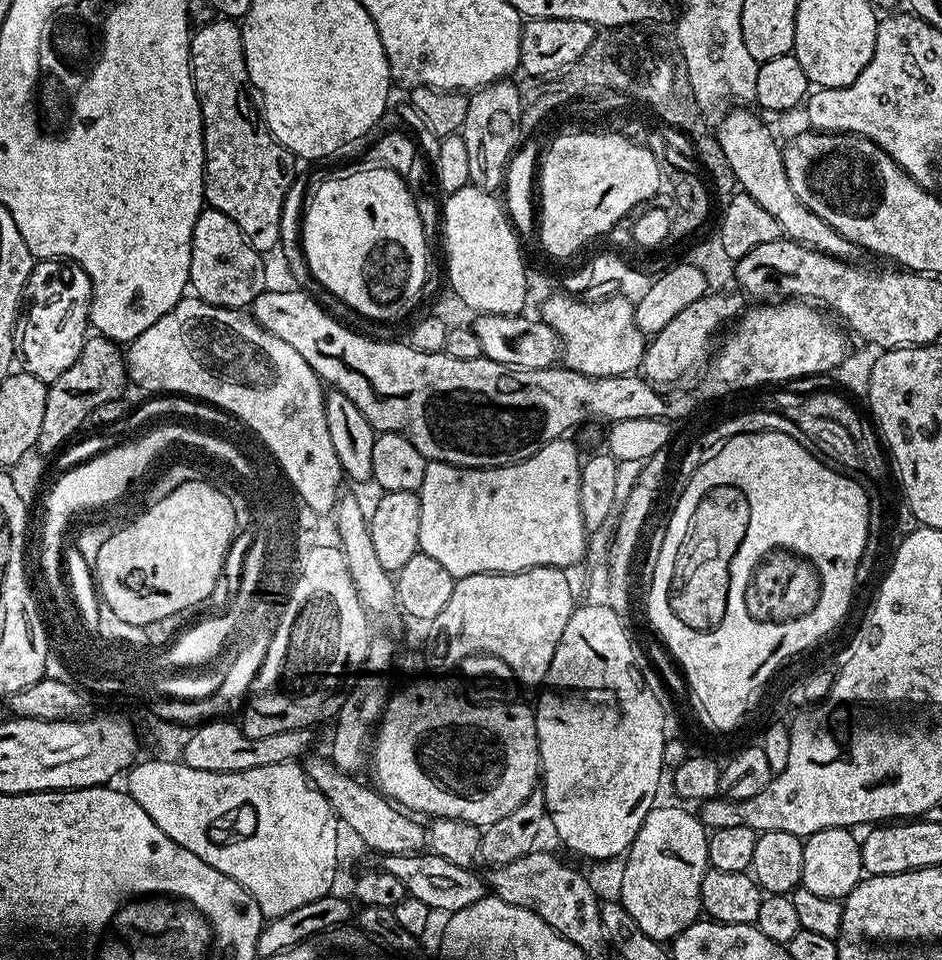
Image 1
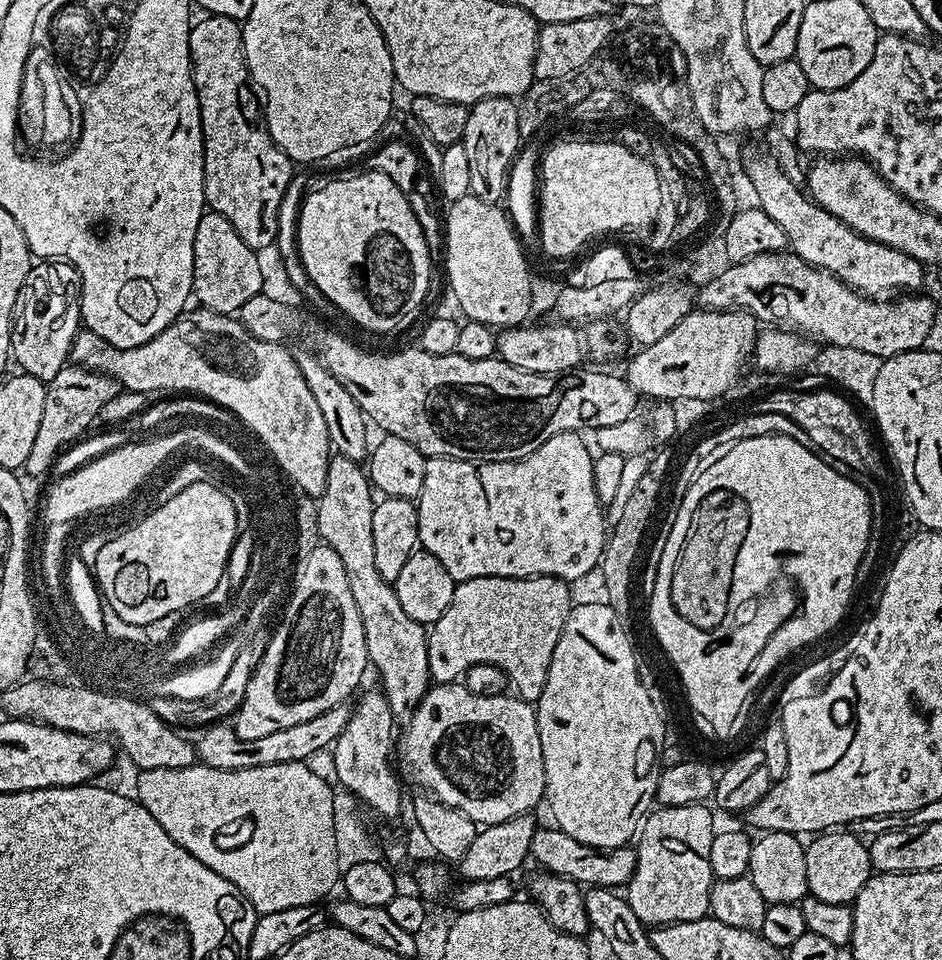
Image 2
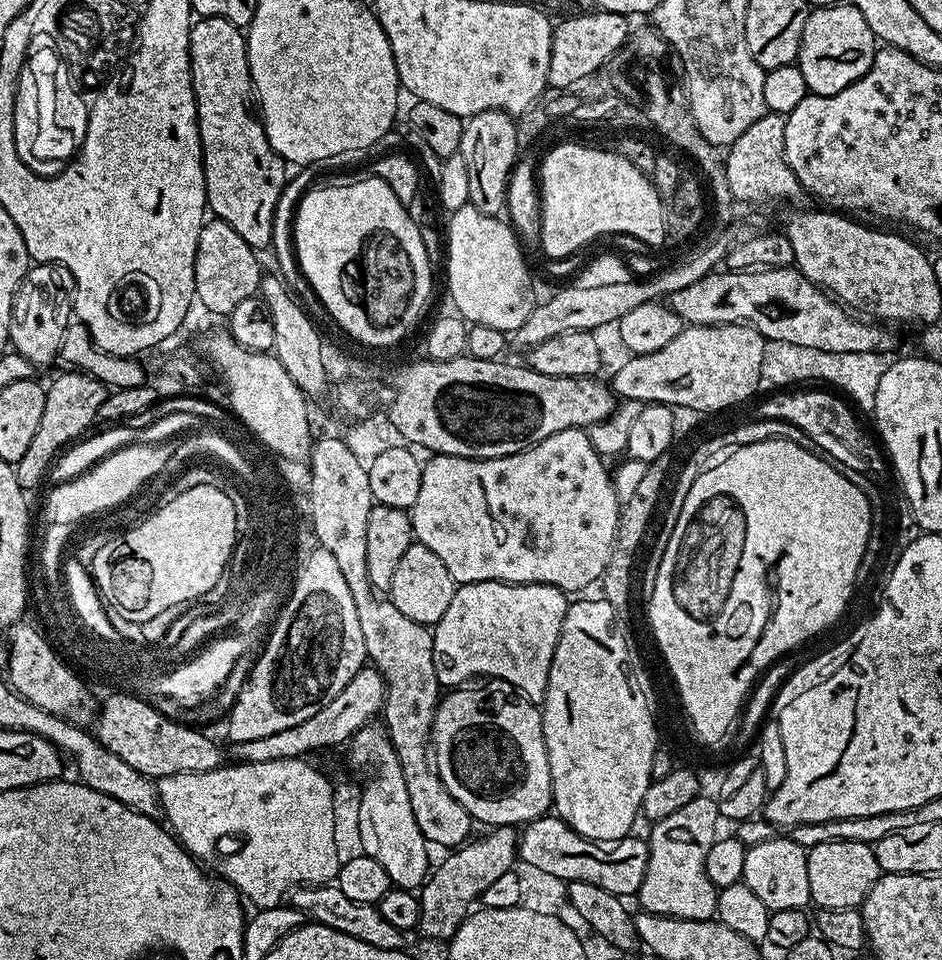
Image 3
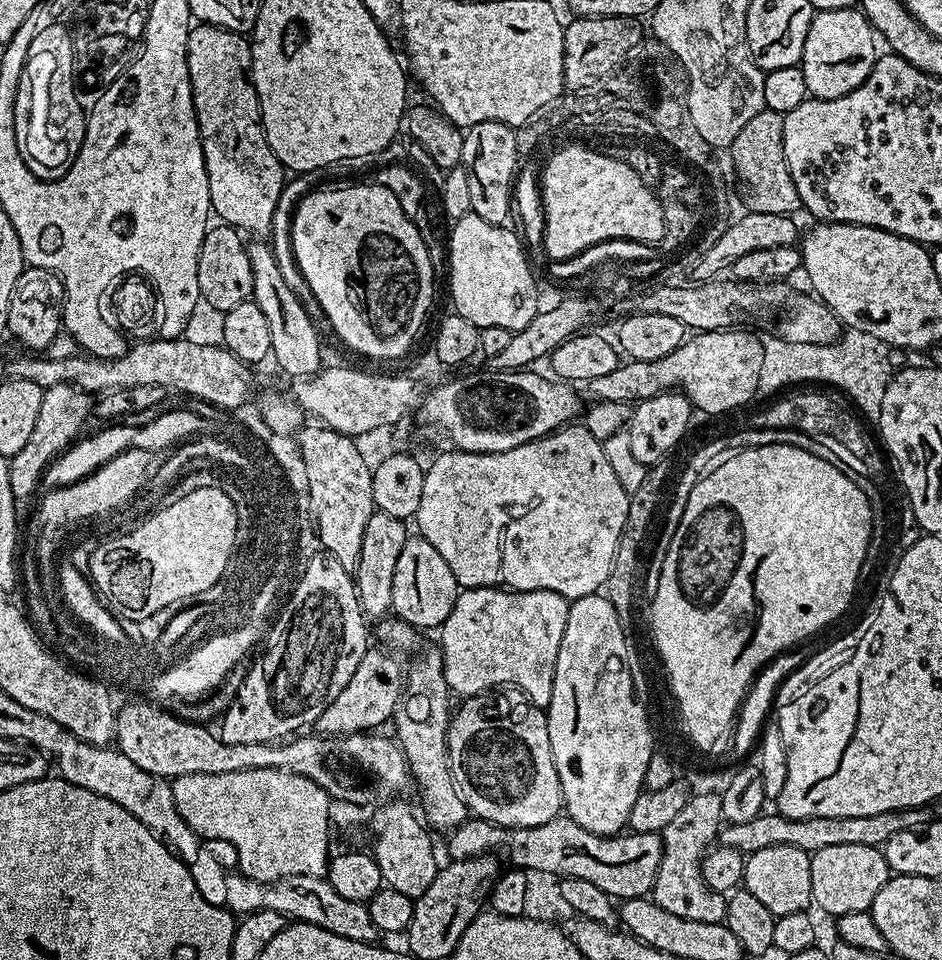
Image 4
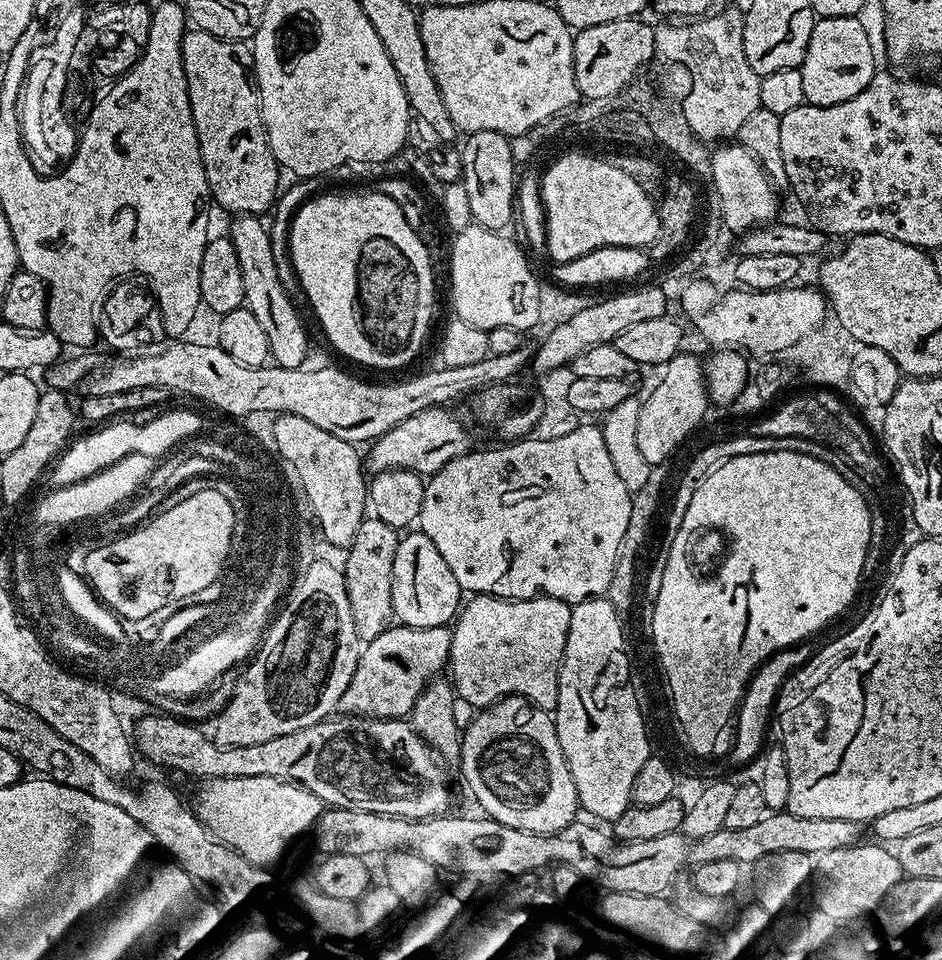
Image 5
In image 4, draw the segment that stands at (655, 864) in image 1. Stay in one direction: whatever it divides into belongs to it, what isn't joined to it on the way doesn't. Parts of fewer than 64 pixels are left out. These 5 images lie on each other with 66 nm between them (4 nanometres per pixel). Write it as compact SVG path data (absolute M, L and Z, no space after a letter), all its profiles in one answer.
M708 792L690 797L685 808L674 817L674 822L664 828L664 860L650 893L652 901L662 906L662 910L670 910L670 914L678 914L678 918L690 918L694 922L725 923L724 915L728 909L725 893L710 890L700 869L700 861L717 839L721 827L720 797L716 792Z

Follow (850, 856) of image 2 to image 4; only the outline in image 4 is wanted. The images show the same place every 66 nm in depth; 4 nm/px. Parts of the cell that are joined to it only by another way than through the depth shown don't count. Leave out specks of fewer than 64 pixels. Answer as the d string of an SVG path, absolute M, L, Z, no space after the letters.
M825 846L811 853L810 886L812 904L822 911L829 912L832 918L855 911L867 912L874 902L874 894L886 886L890 869L883 851L870 846Z

